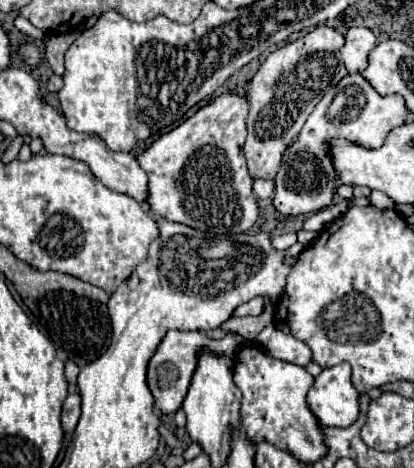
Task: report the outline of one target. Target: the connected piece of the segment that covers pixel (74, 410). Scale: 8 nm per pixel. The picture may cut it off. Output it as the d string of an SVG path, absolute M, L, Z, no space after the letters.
M69 394L67 400L63 402L63 416L61 416L61 424L63 424L63 430L67 434L71 434L75 430L75 424L79 422L79 416L81 416L79 394Z

